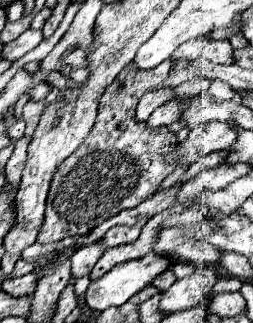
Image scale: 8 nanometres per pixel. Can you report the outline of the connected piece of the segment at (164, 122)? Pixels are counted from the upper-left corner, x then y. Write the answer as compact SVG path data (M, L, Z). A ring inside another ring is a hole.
M175 100L168 101L166 105L157 108L147 119L146 124L149 128L170 126L177 121L181 113L185 110L184 103L177 103Z

